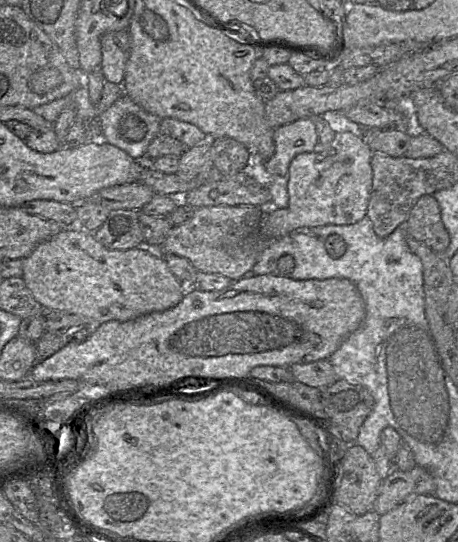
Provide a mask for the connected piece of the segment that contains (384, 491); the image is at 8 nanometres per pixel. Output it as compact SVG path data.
M421 466L409 471L394 469L382 479L373 511L382 516L413 496L435 495L435 490L435 479Z

